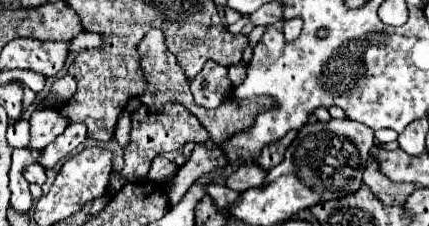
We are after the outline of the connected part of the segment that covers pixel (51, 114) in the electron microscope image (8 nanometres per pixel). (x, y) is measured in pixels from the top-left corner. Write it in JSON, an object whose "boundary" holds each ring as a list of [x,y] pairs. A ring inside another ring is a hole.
{"boundary":[[[38,109],[30,117],[30,143],[26,149],[44,149],[68,127],[66,119],[58,111]]]}

